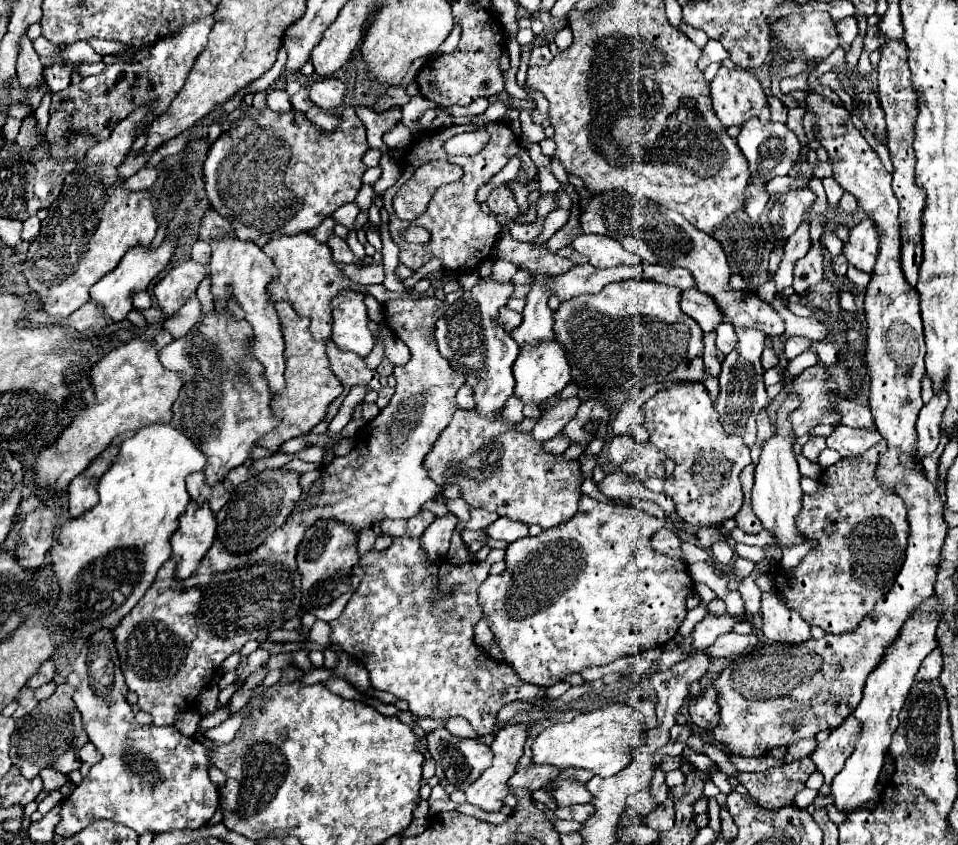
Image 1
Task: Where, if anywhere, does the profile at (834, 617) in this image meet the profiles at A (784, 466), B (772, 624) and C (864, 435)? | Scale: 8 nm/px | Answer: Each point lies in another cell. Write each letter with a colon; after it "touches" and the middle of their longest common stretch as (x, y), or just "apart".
A: touches (796, 519)
B: touches (792, 608)
C: touches (863, 452)

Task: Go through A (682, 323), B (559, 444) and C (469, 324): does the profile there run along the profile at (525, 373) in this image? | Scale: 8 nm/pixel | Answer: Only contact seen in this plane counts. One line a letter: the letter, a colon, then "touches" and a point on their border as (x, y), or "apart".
A: touches (566, 358)
B: apart
C: touches (512, 371)

